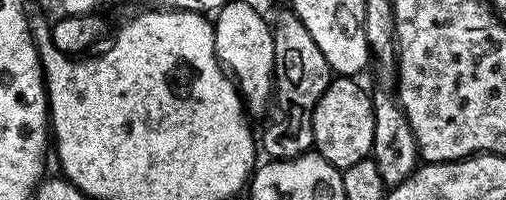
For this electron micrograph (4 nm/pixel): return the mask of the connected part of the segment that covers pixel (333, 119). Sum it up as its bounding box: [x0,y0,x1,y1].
[311,77,373,171]

